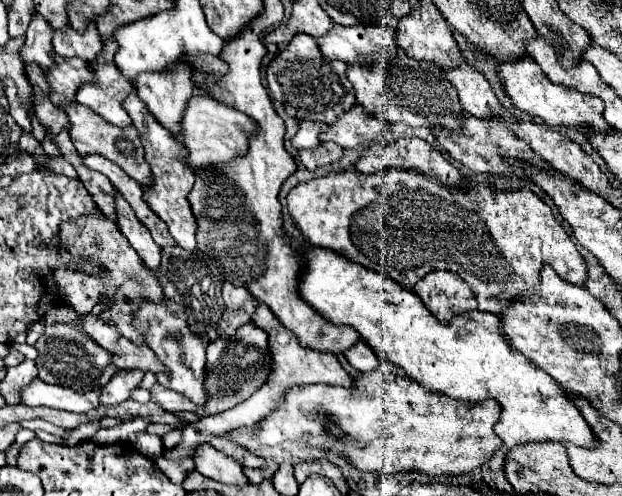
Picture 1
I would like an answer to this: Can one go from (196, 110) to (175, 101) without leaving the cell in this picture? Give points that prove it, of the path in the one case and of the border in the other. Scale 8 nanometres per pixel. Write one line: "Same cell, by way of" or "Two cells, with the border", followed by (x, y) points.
Two cells, with the border (183, 141), (183, 138), (181, 137), (182, 114), (184, 113), (185, 107), (187, 106), (188, 100), (190, 100), (193, 94), (197, 91)

